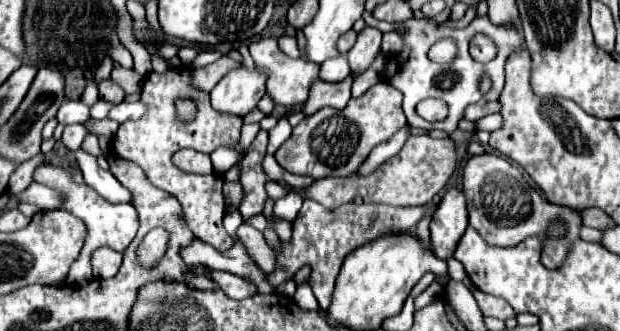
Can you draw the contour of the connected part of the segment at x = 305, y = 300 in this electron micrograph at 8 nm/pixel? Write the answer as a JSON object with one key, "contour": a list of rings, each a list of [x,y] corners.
{"contour":[[[303,283],[303,285],[299,285],[299,287],[297,287],[295,301],[299,301],[299,305],[301,305],[303,309],[319,309],[317,299],[315,299],[315,295],[313,295],[313,291],[311,291],[309,283]]]}

